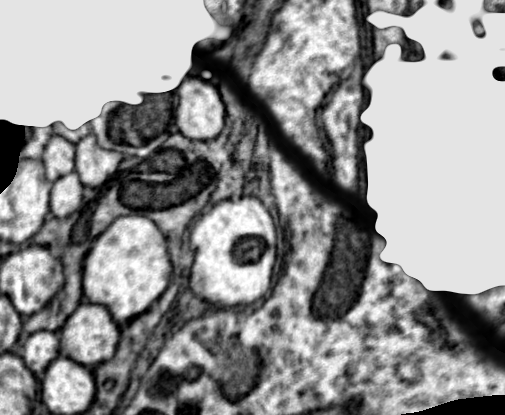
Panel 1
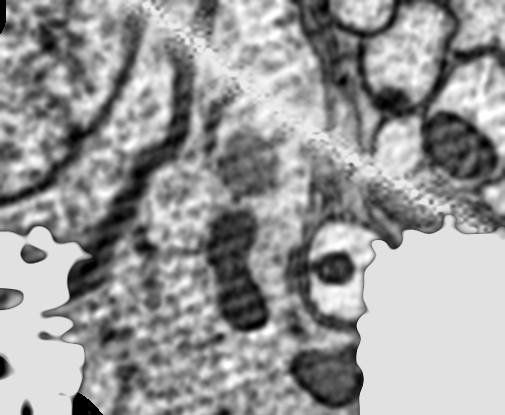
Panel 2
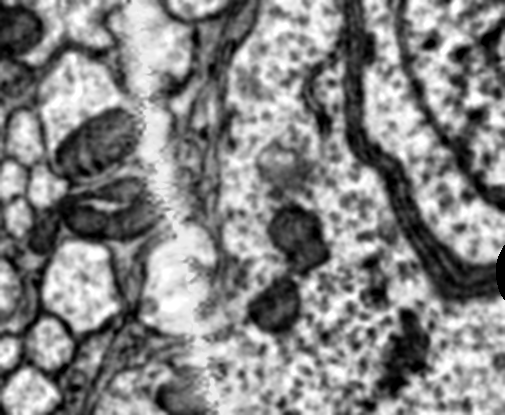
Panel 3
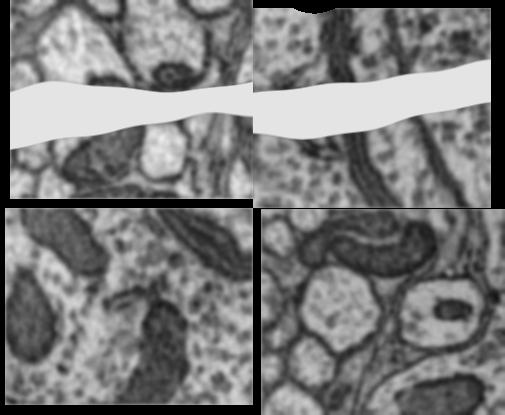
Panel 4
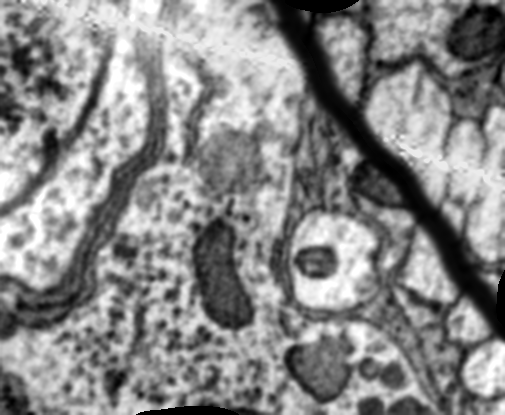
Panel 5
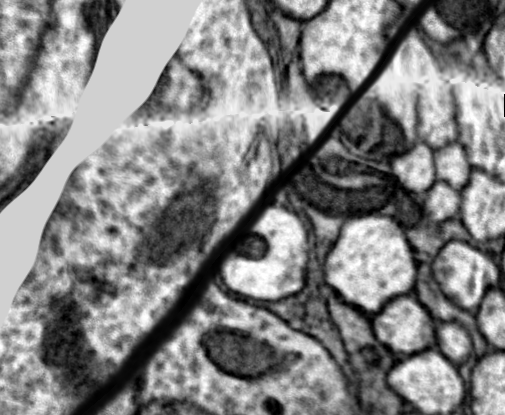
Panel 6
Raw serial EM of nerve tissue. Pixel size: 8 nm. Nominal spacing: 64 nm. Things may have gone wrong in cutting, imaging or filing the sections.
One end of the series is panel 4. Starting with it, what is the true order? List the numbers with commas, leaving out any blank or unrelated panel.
4, 6, 3, 2, 5, 1

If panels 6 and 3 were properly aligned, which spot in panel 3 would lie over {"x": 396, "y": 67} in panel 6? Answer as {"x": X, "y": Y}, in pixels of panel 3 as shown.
{"x": 79, "y": 91}

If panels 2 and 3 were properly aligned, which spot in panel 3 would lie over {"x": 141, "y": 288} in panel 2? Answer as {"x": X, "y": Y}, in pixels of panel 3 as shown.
{"x": 382, "y": 297}

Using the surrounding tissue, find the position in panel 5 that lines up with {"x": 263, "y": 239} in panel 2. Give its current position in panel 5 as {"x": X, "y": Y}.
{"x": 246, "y": 237}

